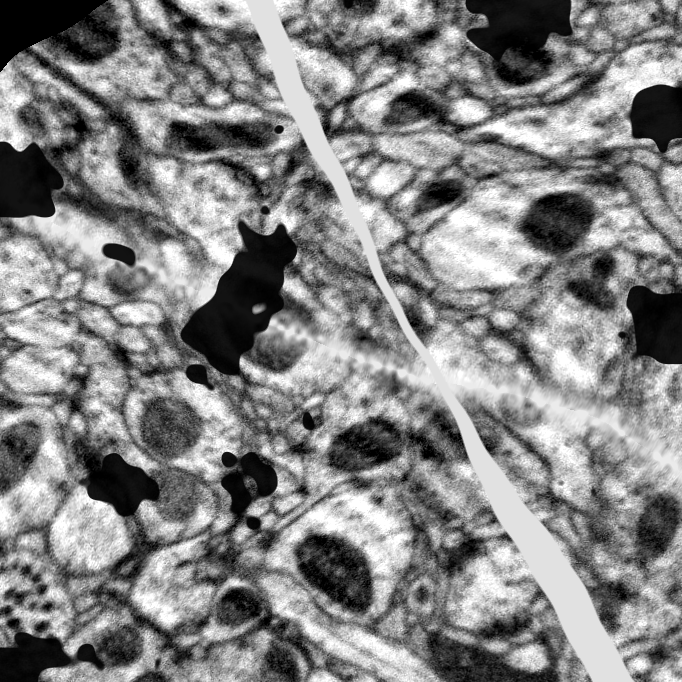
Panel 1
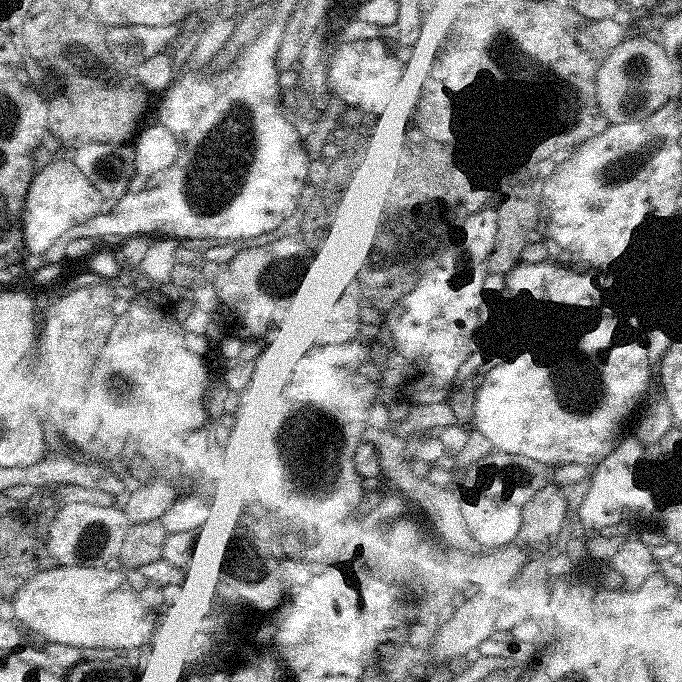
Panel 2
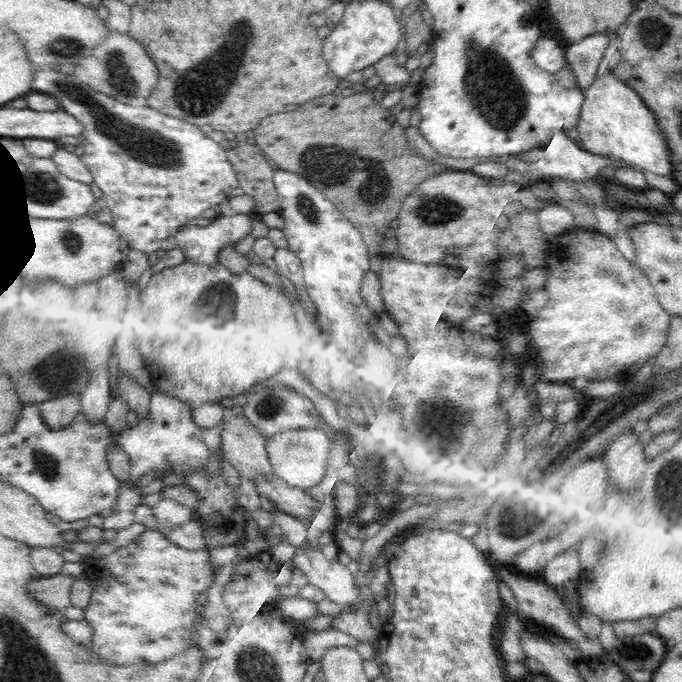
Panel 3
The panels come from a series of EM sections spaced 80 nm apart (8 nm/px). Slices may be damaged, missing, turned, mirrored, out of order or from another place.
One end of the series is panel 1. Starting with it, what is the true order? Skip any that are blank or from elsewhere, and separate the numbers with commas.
1, 2, 3

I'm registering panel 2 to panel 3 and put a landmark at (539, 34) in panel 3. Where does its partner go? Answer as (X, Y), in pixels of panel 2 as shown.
(156, 127)

